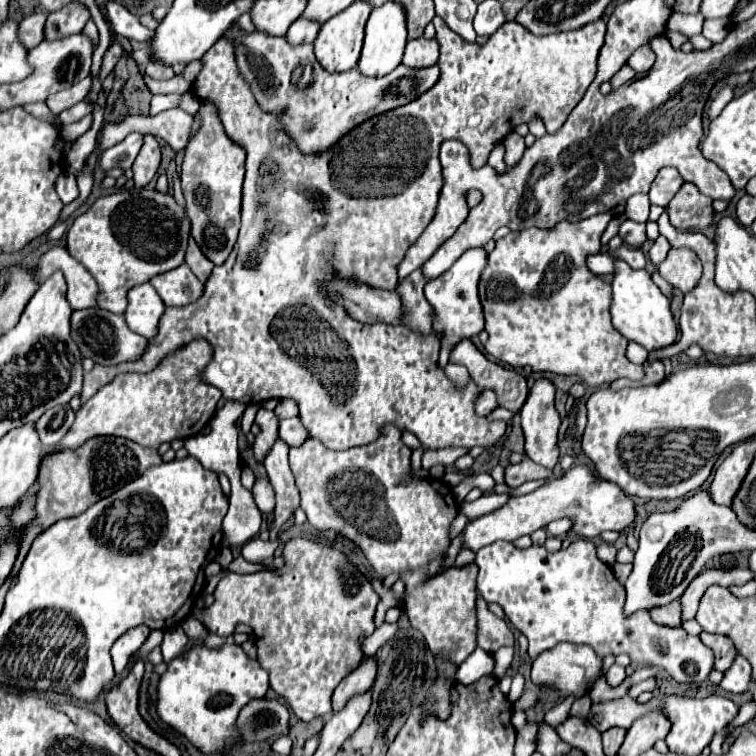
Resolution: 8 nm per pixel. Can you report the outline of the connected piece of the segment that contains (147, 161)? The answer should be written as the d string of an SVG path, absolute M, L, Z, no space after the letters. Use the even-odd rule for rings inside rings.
M145 135L143 141L145 143L133 163L133 181L135 181L137 189L145 187L155 177L159 163L161 163L161 151L159 151L159 143L155 141L155 137Z

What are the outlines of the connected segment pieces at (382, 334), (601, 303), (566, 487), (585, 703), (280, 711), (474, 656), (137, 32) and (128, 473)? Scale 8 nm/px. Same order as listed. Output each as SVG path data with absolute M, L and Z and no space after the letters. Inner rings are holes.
M439 17L433 19L433 25L437 29L437 41L441 45L441 57L439 57L439 65L441 65L441 81L437 81L437 85L433 89L429 89L429 93L421 95L417 101L411 101L403 107L391 109L387 113L375 115L367 121L363 121L361 125L353 127L347 135L341 137L341 141L337 141L333 147L329 147L323 153L313 153L313 155L305 155L297 149L295 141L285 133L281 121L277 115L267 113L259 107L259 103L255 101L249 83L243 79L237 61L235 61L235 45L229 37L221 37L221 41L217 41L217 45L213 45L209 49L209 53L205 53L205 57L201 57L201 71L195 77L193 85L191 85L191 93L203 101L209 101L217 107L219 119L225 127L225 133L235 139L239 145L245 147L247 151L247 165L245 165L245 183L243 183L243 199L241 199L241 229L239 229L239 237L237 237L237 249L231 251L229 259L221 265L215 267L211 277L205 283L205 293L201 297L201 301L195 301L193 305L187 305L185 309L169 309L167 313L163 313L161 317L161 325L159 325L159 333L153 341L149 341L149 349L145 351L145 357L141 357L141 361L135 363L125 363L125 365L113 365L113 367L103 367L103 365L95 365L93 371L85 373L85 385L83 385L83 395L81 401L87 401L89 397L93 397L103 385L107 385L109 381L113 381L115 375L119 373L149 373L153 371L169 353L177 351L177 347L185 347L187 343L195 341L195 339L205 339L209 341L209 345L213 347L213 357L209 361L209 365L203 369L201 379L207 385L217 387L225 399L231 401L241 401L241 403L263 403L267 399L295 399L299 403L299 419L301 423L309 429L311 437L321 439L329 449L351 449L351 447L359 447L359 445L367 445L371 441L375 441L375 437L379 437L379 431L385 423L395 423L401 431L409 429L423 445L423 449L445 449L445 447L485 447L489 449L491 445L495 445L503 435L505 435L505 421L487 421L485 417L479 417L475 413L475 399L479 397L481 389L469 381L463 389L455 387L447 375L443 373L443 369L439 367L439 339L435 335L421 335L417 331L411 331L407 327L391 327L391 325L365 325L357 319L353 319L345 307L333 303L333 299L327 295L325 287L321 285L323 279L357 279L369 287L375 289L395 289L397 285L397 265L401 261L401 257L405 257L407 249L413 245L413 241L417 241L417 237L425 231L425 227L429 225L429 221L433 219L435 207L437 207L437 199L443 187L443 173L441 173L441 163L439 163L439 147L443 141L447 139L457 139L461 143L467 145L469 153L471 153L471 161L475 161L477 167L487 163L487 157L491 153L491 149L501 143L517 125L521 123L529 123L531 119L539 117L545 127L547 133L555 133L565 119L569 117L569 113L573 111L573 107L583 99L587 87L591 85L591 81L595 79L597 73L597 55L599 49L603 47L603 39L605 39L605 21L593 21L581 29L575 29L573 33L555 33L555 35L545 35L545 37L537 37L533 33L529 33L527 29L521 29L521 25L507 21L505 25L501 25L501 29L489 37L489 41L485 45L479 43L469 43L463 37L457 37L457 33L453 33L445 21L441 21ZM283 311L283 345L277 341L275 331L279 331L275 327L275 323L279 321L279 315Z
M601 213L577 223L559 221L553 229L531 227L513 231L497 241L479 279L479 299L485 315L485 331L489 333L485 349L489 355L499 355L499 361L511 367L531 365L533 371L541 373L579 375L587 387L603 387L619 377L643 377L643 365L635 365L625 357L629 341L611 323L611 285L589 273L585 263L591 253L599 253L599 239L611 217L611 213Z
M577 465L571 467L563 477L551 479L551 483L519 497L511 497L503 507L473 519L463 533L463 549L479 551L485 545L491 545L499 539L515 541L521 535L531 535L537 529L543 529L555 519L569 517L573 521L573 531L581 537L597 537L601 531L623 531L635 519L633 501L611 481L601 481L593 475L591 467Z
M585 695L585 697L581 697L581 699L577 699L575 703L573 703L573 707L571 707L571 715L573 717L587 717L589 715L589 709L591 709L591 697L589 695Z
M277 699L249 703L237 719L237 729L245 741L263 741L285 735L289 733L289 709Z
M475 649L467 659L465 663L459 667L457 671L457 681L465 687L473 685L475 681L479 681L481 677L485 675L491 675L493 673L493 667L495 667L495 659L493 655L485 653L483 649Z
M109 1L109 19L115 27L115 33L123 35L127 39L135 39L135 41L143 43L143 41L151 41L155 35L151 29L143 27L135 15L131 15L125 7L121 7L119 3L113 3L113 1Z
M93 437L75 451L61 451L45 457L37 479L41 483L41 493L35 505L37 523L33 523L25 531L25 537L21 541L21 553L17 557L17 567L25 559L31 543L39 533L49 529L59 519L81 515L95 501L111 495L113 491L133 481L147 467L153 467L153 465L161 465L161 457L157 449L147 449L147 447L141 447L139 443L133 443L121 437Z

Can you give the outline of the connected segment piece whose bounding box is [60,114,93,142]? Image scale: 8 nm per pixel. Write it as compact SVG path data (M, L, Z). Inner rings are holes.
M89 114L76 123L62 126L60 133L69 142L74 142L90 129L92 121L92 114Z

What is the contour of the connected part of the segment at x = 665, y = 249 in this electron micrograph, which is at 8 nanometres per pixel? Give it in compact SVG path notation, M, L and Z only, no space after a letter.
M659 237L655 243L653 243L653 247L649 249L649 259L651 259L651 263L653 265L659 265L665 257L667 257L667 253L669 253L669 243L663 239L663 237Z

